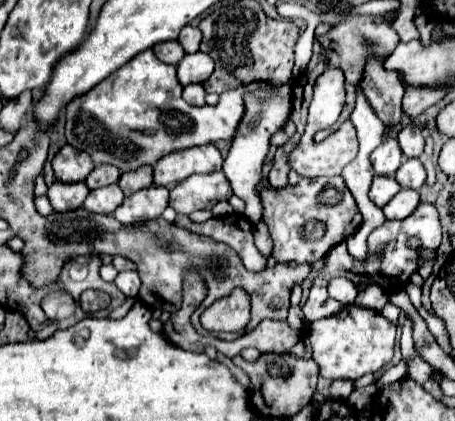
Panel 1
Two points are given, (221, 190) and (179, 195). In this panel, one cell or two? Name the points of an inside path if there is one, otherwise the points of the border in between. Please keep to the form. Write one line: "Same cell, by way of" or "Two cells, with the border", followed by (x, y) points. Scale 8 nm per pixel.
Same cell, by way of (201, 192)

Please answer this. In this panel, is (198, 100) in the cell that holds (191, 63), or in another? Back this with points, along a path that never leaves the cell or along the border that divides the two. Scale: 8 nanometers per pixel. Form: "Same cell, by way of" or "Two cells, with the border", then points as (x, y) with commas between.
Two cells, with the border (183, 87), (188, 86), (188, 84), (203, 83)

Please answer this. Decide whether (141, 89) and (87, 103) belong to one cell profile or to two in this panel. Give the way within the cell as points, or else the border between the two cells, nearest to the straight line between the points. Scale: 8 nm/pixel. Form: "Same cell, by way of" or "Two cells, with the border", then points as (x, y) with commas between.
Same cell, by way of (115, 106)

